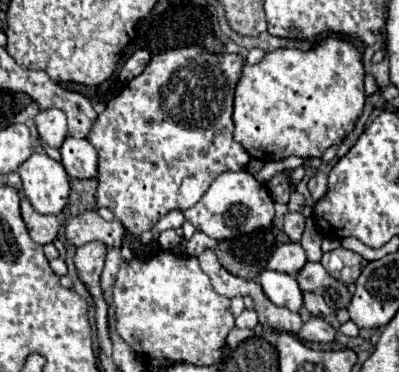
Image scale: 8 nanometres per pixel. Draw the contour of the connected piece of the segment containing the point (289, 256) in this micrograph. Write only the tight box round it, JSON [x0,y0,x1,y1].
[268,244,306,274]

